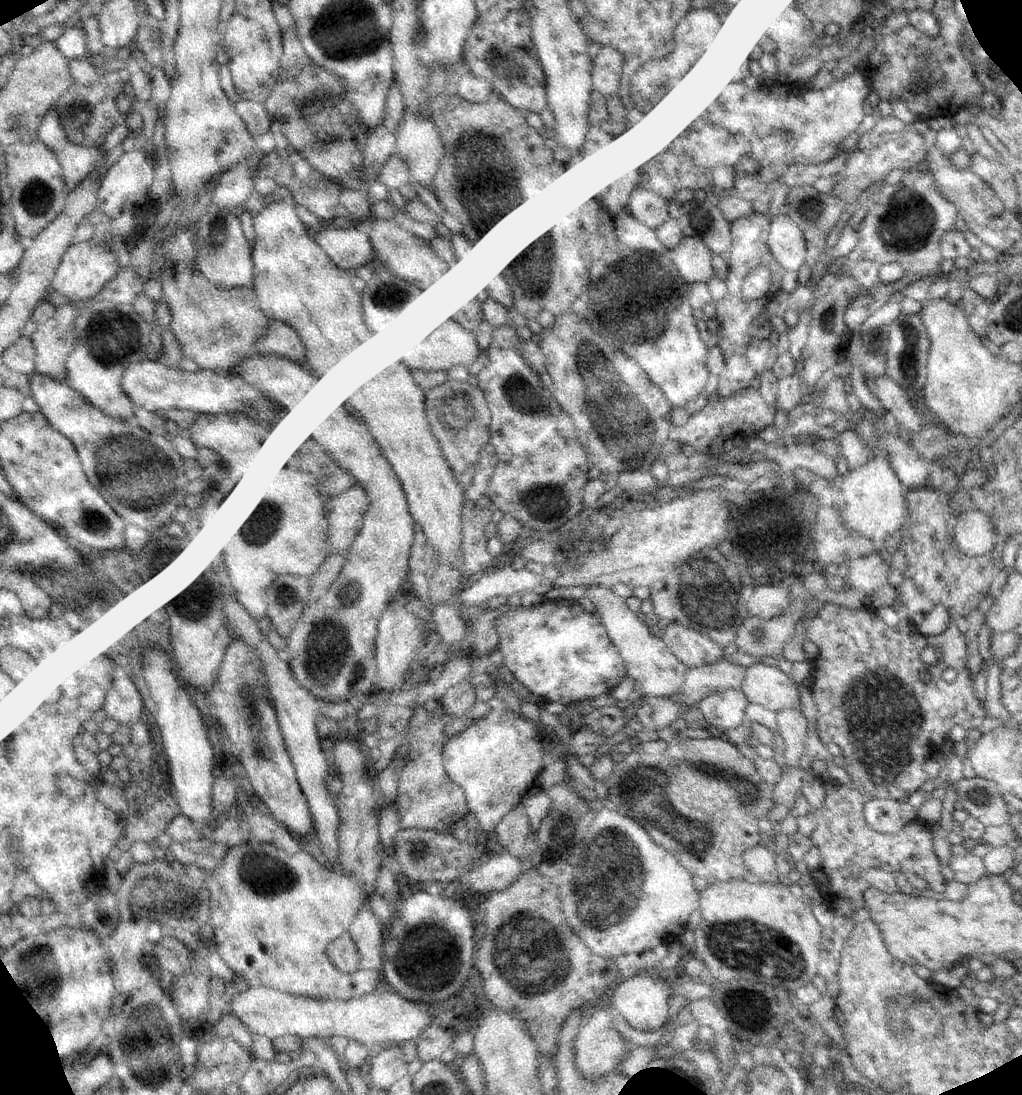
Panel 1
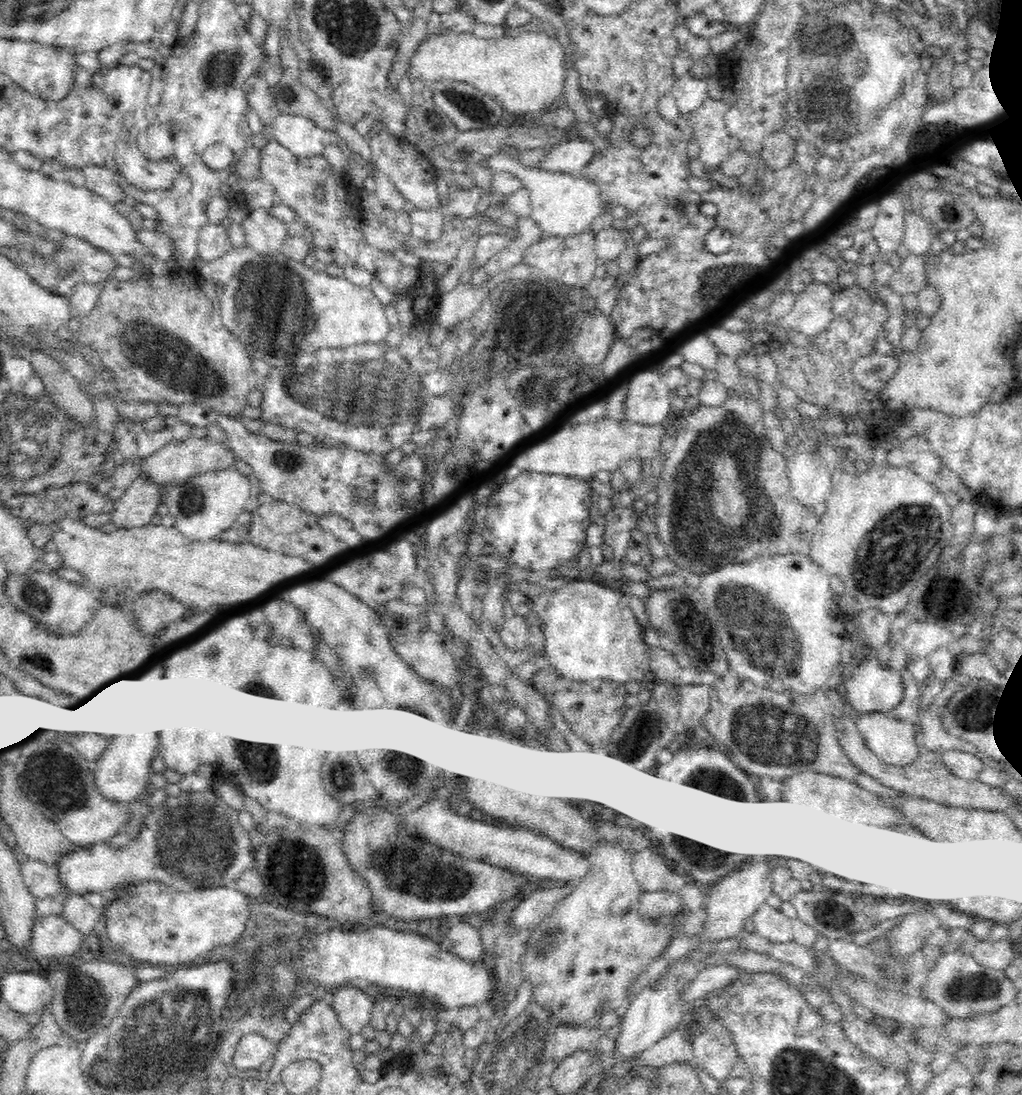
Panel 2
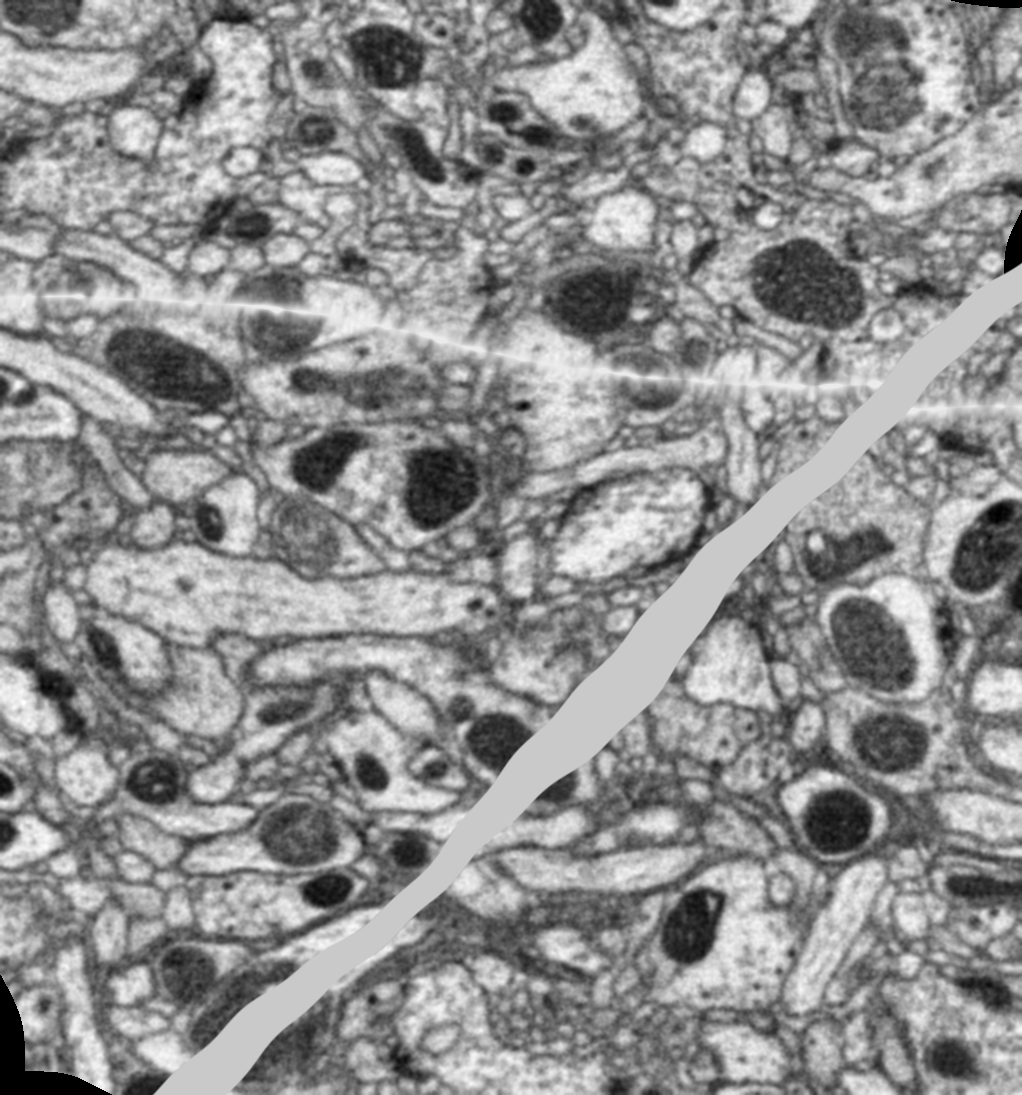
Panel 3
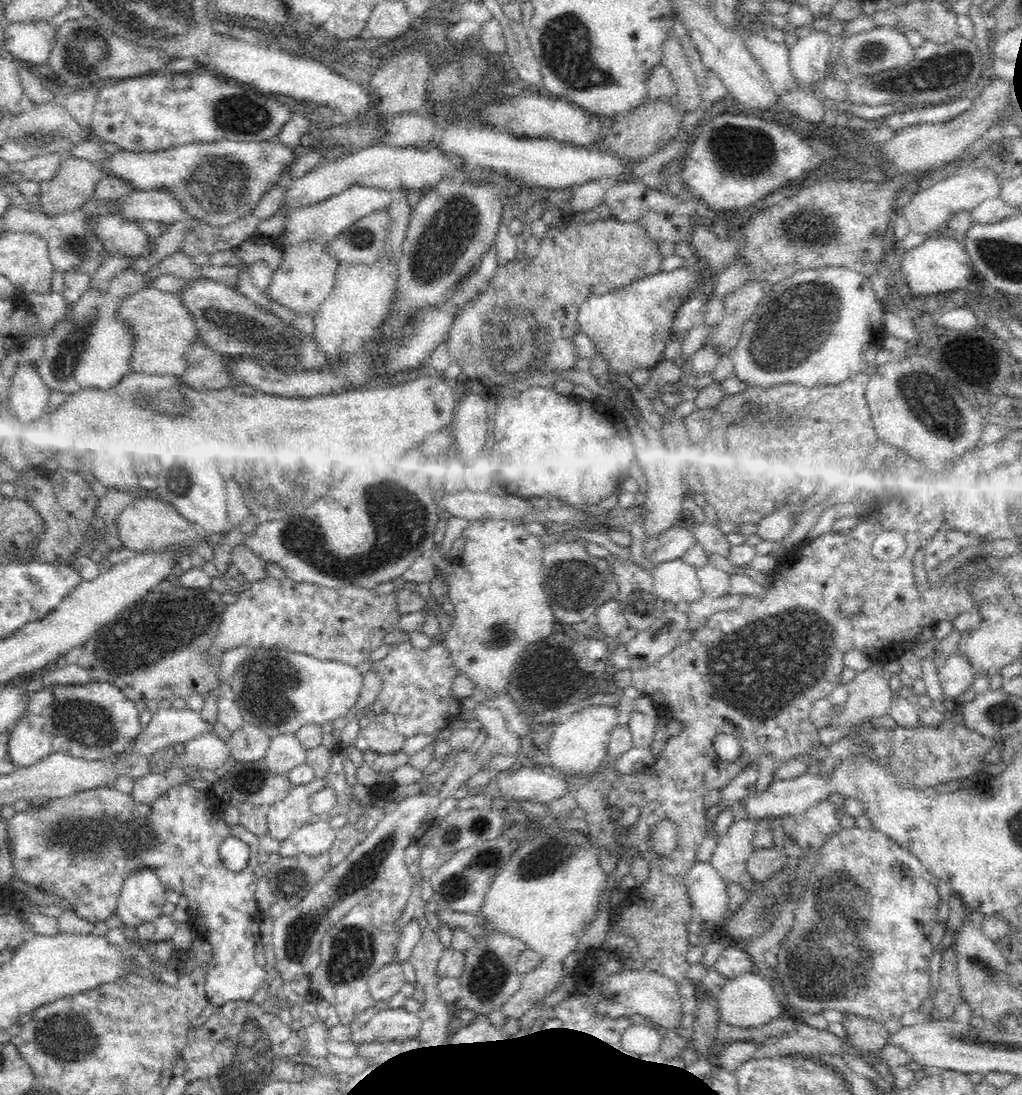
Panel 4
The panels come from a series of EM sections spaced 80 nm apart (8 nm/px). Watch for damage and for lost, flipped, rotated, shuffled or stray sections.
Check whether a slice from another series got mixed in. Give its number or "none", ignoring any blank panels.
none

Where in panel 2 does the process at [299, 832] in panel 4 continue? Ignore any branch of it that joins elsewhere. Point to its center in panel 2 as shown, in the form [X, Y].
[298, 134]

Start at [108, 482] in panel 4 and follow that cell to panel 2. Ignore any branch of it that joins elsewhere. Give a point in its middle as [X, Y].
[137, 508]

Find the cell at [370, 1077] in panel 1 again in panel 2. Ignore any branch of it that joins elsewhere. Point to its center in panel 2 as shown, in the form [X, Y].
[771, 924]

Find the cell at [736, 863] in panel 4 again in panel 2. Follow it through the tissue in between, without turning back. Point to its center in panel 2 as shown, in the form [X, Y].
[708, 124]

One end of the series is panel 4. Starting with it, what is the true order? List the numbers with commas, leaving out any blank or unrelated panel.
4, 3, 1, 2

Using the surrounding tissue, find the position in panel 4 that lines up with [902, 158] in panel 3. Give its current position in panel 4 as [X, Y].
[859, 828]

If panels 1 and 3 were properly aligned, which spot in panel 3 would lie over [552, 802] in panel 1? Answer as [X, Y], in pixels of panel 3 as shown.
[783, 637]

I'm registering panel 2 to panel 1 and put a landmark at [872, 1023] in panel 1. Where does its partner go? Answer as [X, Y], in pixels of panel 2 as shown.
[1018, 476]

